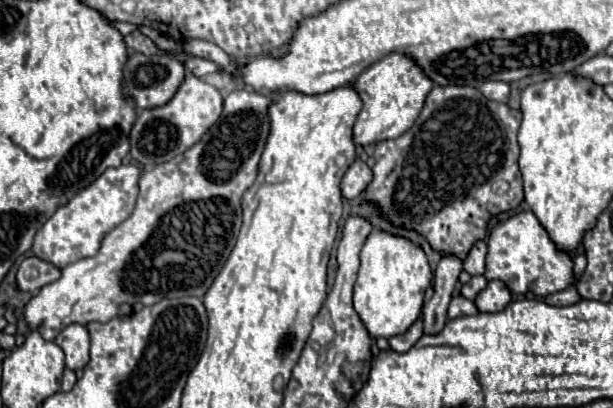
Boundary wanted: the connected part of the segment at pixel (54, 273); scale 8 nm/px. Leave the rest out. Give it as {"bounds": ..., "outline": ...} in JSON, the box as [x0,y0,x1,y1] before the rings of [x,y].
{"bounds":[16,257,60,293],"outline":[[[24,257],[18,273],[16,273],[16,287],[20,291],[36,293],[42,289],[42,285],[48,285],[50,281],[56,281],[60,277],[60,269],[56,265],[50,265],[48,261],[42,261],[38,257]]]}

